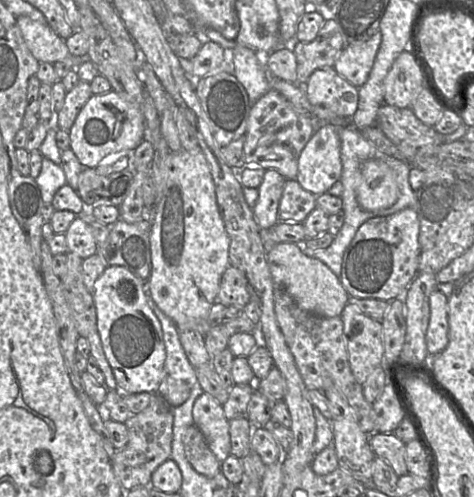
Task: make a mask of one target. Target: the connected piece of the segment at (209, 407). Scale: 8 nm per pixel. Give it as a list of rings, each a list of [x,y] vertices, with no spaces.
[[[202,393],[194,402],[193,424],[203,433],[209,449],[222,462],[230,456],[230,421],[225,417],[223,405],[208,393]]]

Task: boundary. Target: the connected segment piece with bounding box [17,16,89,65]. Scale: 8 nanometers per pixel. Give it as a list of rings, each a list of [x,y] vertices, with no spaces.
[[[18,16],[17,24],[28,49],[40,63],[53,64],[63,60],[78,65],[82,61],[89,60],[87,56],[71,55],[65,40],[53,32],[46,22]]]

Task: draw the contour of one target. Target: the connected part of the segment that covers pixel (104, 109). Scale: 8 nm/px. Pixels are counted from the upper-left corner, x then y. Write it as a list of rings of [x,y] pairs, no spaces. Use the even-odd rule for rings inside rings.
[[[124,91],[92,95],[69,129],[70,150],[86,168],[95,168],[113,153],[133,151],[145,138],[141,104]]]

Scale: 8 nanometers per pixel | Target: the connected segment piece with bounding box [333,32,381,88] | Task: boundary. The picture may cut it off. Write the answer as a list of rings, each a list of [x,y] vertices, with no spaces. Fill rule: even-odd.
[[[380,32],[365,41],[350,43],[341,52],[333,68],[340,76],[360,88],[368,79],[380,44]]]

